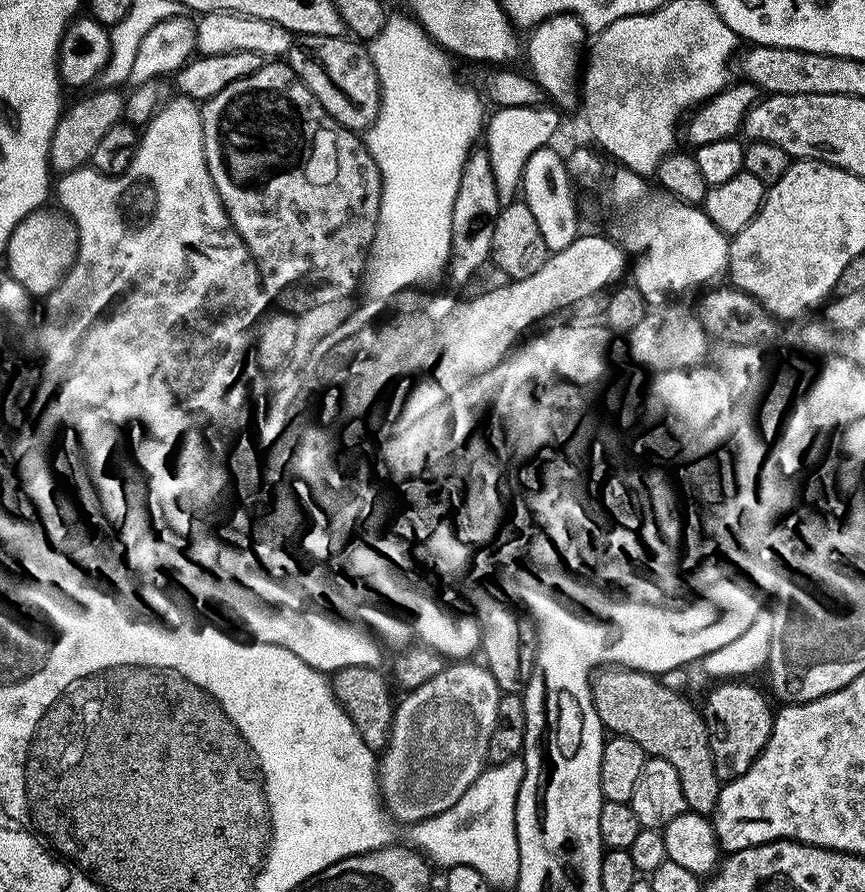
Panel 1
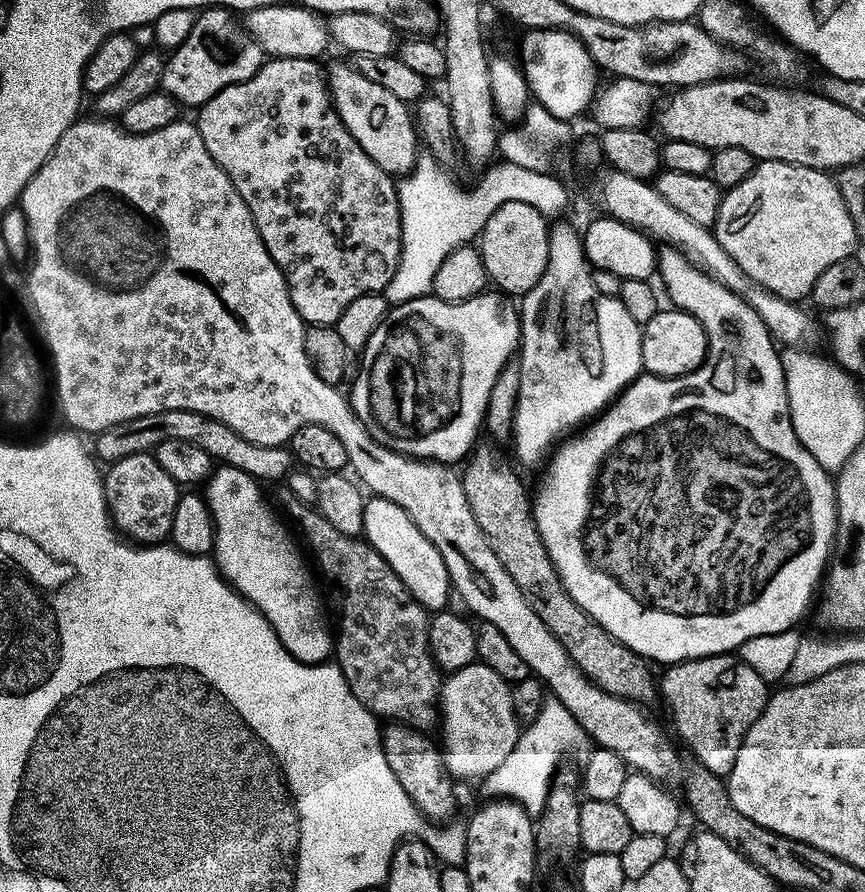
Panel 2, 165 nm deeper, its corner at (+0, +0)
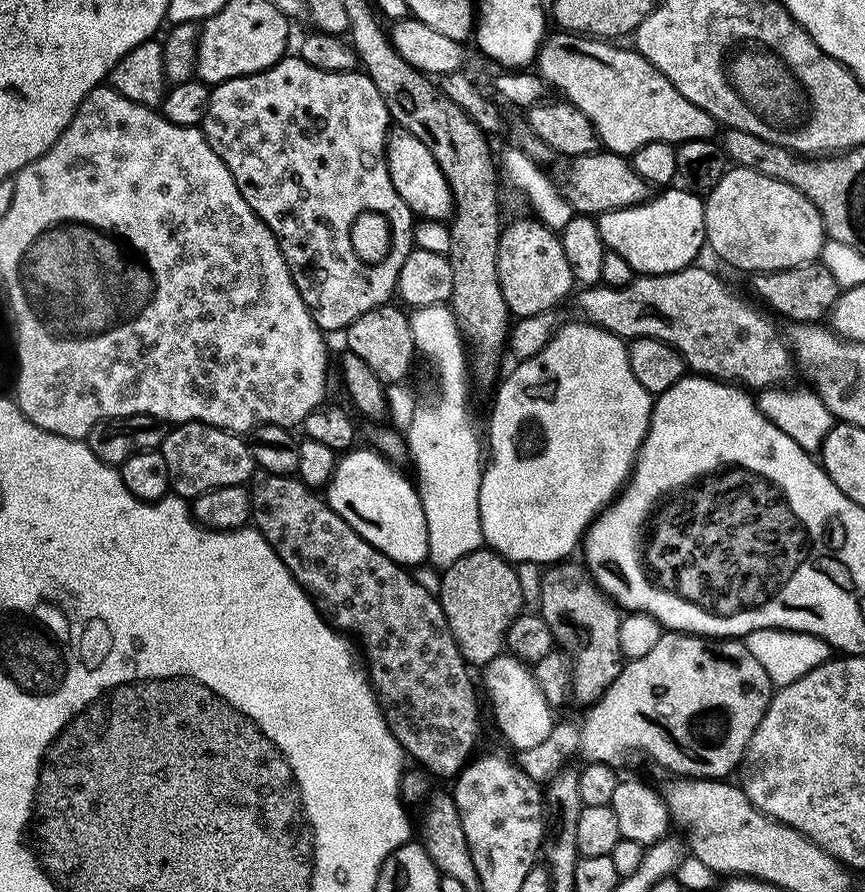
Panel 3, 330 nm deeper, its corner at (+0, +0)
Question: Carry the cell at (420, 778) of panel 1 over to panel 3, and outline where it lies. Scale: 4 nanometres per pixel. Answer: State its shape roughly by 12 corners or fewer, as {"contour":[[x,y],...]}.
{"contour":[[501,654],[483,665],[501,734],[516,750],[546,742],[554,708],[533,669]]}

